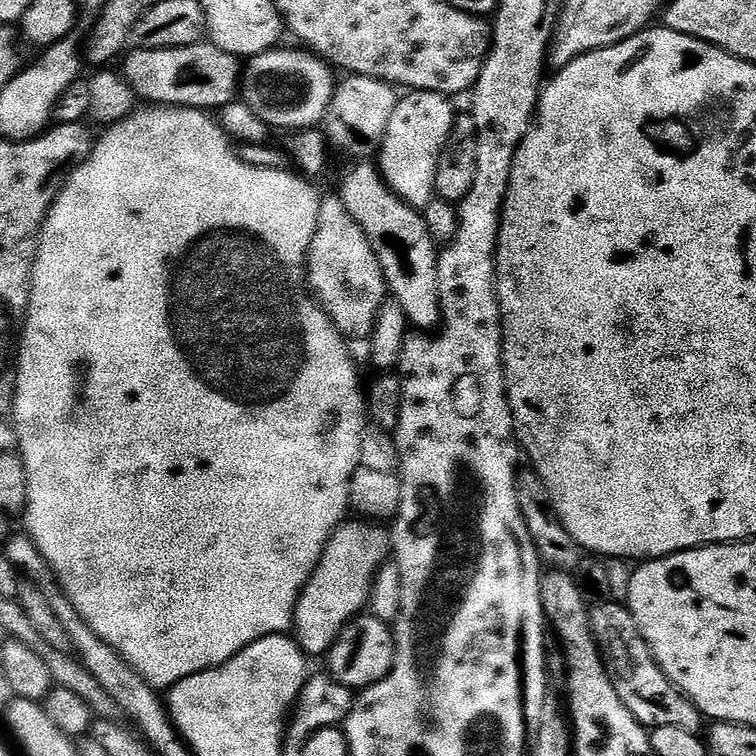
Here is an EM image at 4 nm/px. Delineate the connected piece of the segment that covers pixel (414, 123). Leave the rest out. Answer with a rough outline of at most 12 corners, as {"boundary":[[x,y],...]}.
{"boundary":[[449,97],[397,99],[378,149],[393,194],[423,210],[458,115]]}

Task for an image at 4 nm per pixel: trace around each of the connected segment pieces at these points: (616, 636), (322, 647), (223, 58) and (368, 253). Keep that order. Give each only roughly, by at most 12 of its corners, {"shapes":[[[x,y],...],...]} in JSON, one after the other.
{"shapes":[[[627,607],[590,626],[626,710],[649,730],[705,717],[658,666]],[[345,519],[300,592],[294,639],[327,657],[369,607],[389,529]],[[210,42],[136,48],[124,81],[156,106],[222,110],[242,64]],[[338,196],[321,201],[306,284],[369,363],[387,284]]]}

